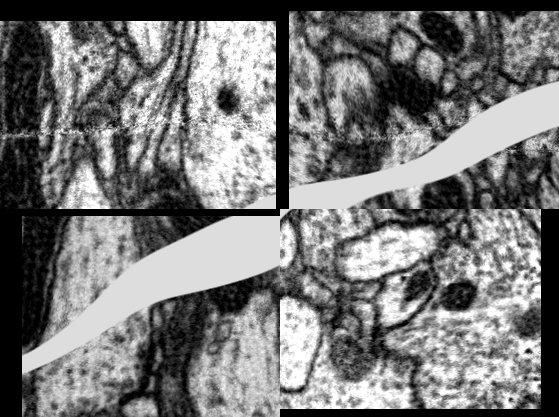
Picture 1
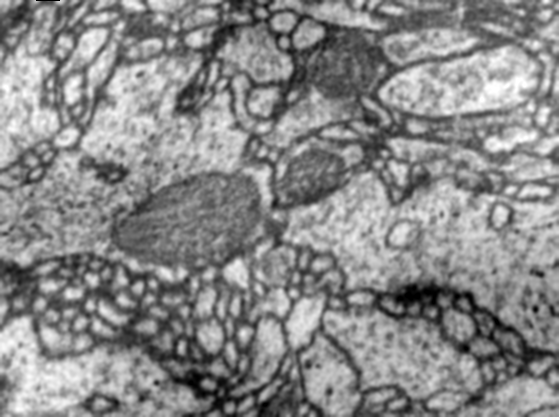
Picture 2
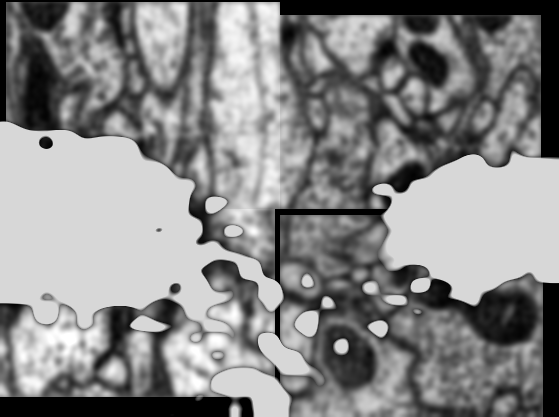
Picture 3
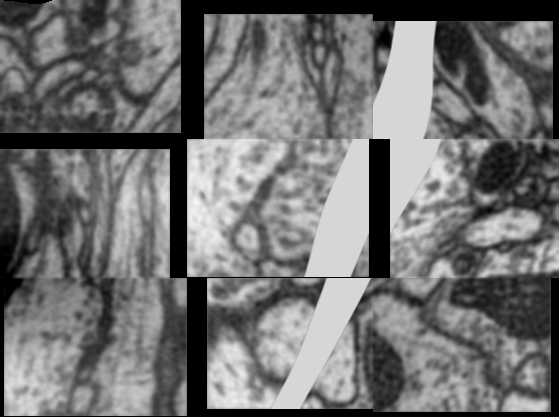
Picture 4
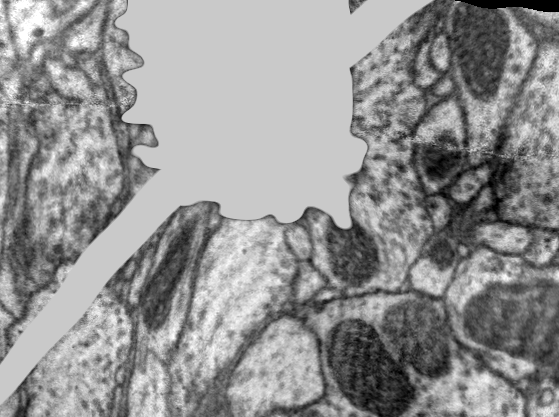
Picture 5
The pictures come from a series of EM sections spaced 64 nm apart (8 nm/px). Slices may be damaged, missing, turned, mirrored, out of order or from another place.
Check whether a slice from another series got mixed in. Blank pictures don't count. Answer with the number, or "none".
2

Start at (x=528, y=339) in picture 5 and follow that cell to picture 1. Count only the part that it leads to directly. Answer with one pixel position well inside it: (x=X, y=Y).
(x=493, y=332)

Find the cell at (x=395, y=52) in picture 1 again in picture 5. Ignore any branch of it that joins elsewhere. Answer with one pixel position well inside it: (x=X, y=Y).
(x=440, y=47)

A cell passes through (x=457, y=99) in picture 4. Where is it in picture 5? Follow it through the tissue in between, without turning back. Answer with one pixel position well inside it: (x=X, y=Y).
(x=426, y=78)

